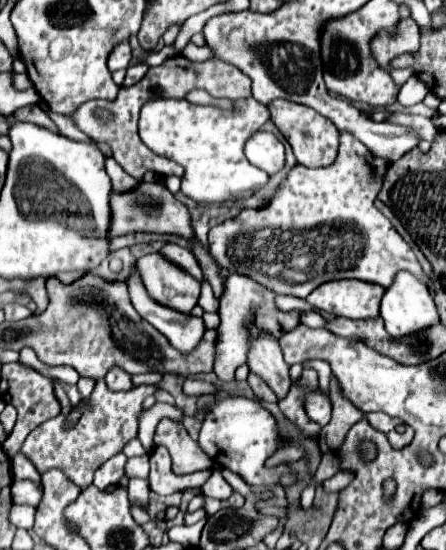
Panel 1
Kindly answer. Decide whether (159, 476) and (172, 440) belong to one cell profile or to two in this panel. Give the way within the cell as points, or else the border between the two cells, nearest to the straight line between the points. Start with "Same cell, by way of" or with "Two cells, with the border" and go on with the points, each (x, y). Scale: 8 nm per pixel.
Two cells, with the border (154, 445), (163, 445), (169, 451), (170, 459), (172, 460), (172, 469), (175, 474), (185, 475), (193, 472), (198, 472), (199, 470), (212, 469)

